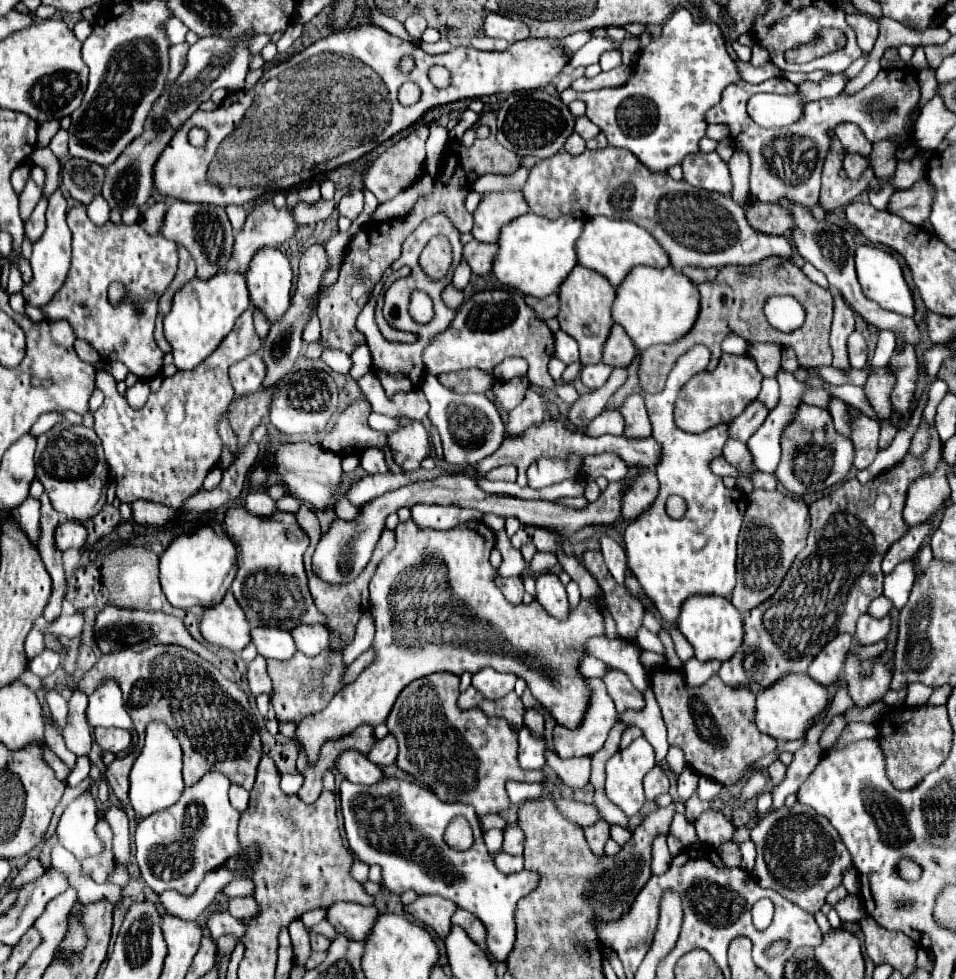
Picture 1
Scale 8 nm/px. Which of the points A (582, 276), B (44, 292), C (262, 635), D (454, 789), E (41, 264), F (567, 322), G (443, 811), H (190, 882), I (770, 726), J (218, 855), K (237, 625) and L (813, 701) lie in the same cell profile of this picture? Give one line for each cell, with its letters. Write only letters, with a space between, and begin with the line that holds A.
A F
B E
C
D
G
H J
I L
K

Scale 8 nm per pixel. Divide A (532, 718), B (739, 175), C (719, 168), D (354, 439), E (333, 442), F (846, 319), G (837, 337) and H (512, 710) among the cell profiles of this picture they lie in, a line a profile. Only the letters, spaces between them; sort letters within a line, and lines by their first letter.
A
B
C
D E
F G
H

